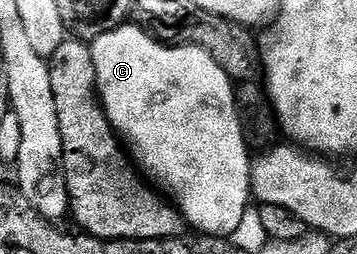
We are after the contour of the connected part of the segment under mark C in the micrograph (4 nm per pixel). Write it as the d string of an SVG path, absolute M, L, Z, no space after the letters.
M127 22L96 38L90 49L92 62L96 62L98 98L102 108L141 175L163 197L172 201L191 229L207 236L233 237L233 232L246 220L246 207L252 204L252 155L246 149L248 137L235 100L235 81L216 66L212 54L200 50L195 44L163 44L145 27L134 22Z

